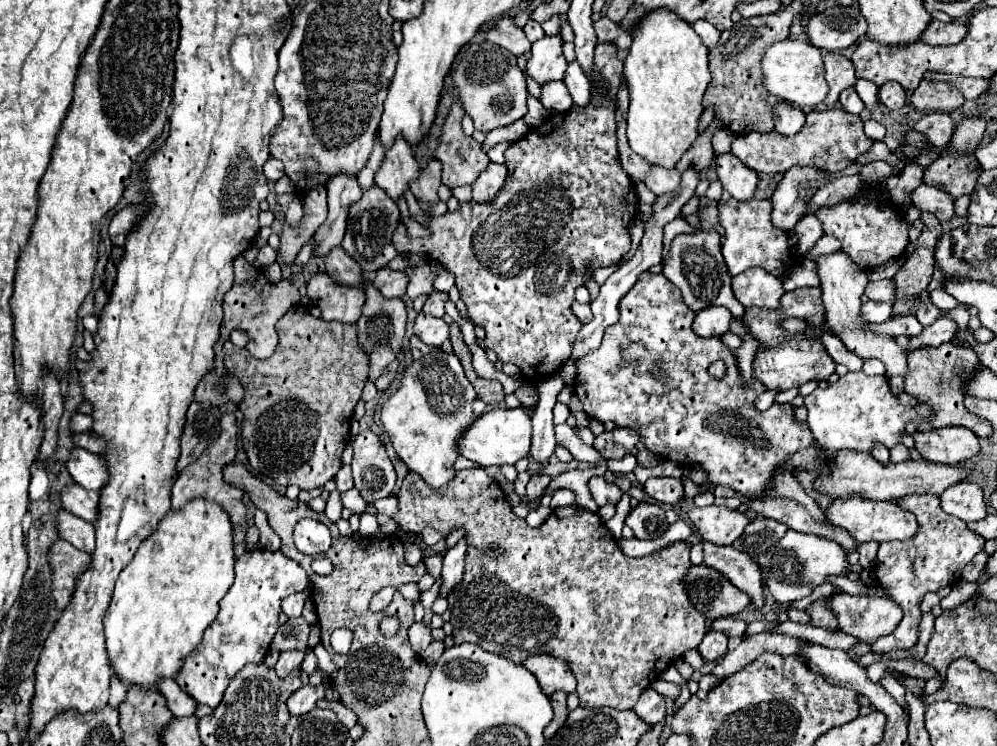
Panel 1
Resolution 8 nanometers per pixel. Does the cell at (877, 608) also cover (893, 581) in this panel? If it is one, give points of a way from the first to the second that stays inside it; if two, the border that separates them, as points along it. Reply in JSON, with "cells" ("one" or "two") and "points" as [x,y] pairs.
{"cells":"two","points":[[871,645],[877,642],[878,639],[891,635],[891,632],[894,632],[894,629],[902,622],[904,616],[904,612],[898,603],[887,596]]}

